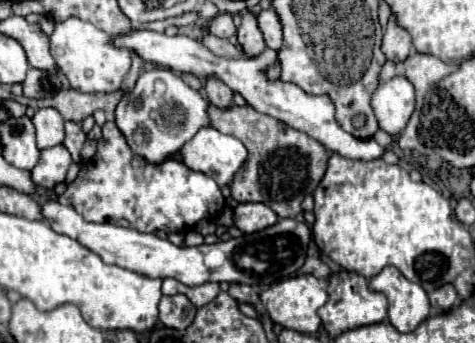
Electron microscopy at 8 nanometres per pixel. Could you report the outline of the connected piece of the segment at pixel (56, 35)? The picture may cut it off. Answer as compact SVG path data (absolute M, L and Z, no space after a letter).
M68 19L56 25L50 37L50 51L58 69L68 77L70 85L82 93L112 93L122 87L124 77L130 71L132 55L126 47L116 47L112 35L94 27L82 19Z

